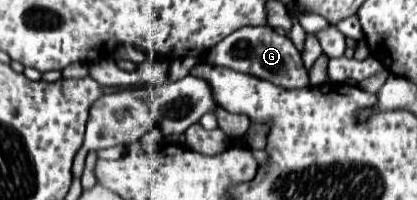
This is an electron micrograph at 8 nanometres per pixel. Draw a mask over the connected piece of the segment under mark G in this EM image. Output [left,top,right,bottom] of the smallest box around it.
[207,26,305,88]

